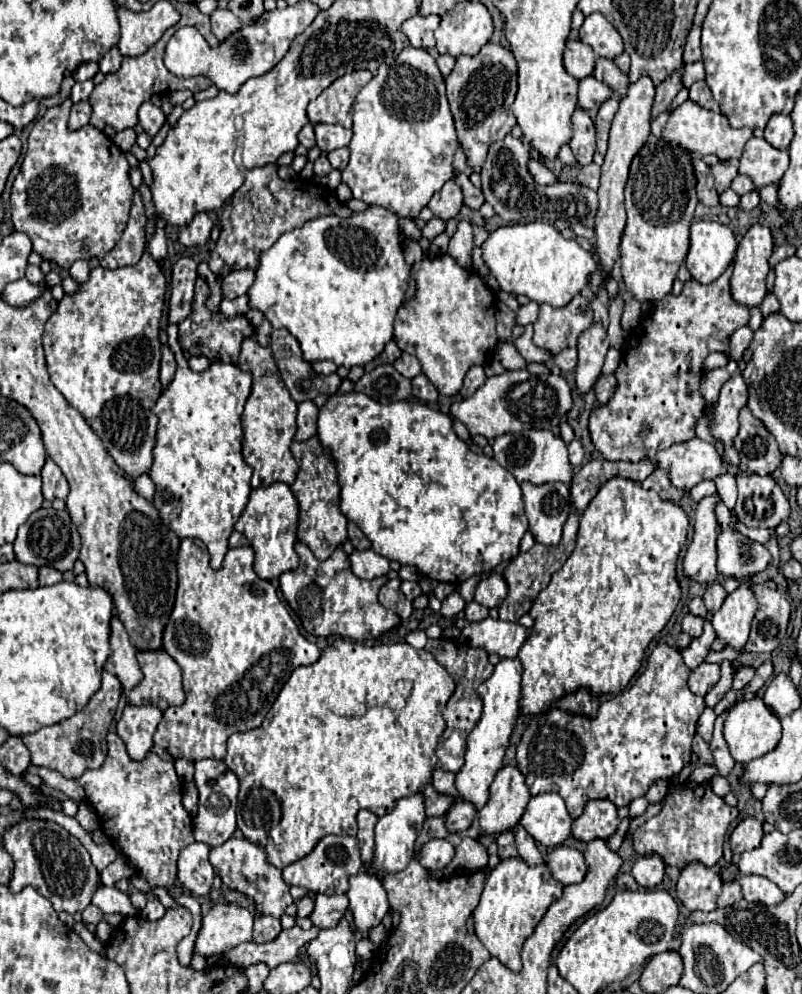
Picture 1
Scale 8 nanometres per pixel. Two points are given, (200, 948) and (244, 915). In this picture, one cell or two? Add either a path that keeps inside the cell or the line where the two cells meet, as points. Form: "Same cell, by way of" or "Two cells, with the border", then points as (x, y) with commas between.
Same cell, by way of (205, 949)

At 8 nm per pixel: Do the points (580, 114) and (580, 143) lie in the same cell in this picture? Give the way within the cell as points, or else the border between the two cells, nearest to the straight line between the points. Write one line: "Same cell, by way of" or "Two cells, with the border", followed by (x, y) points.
Same cell, by way of (579, 129)

